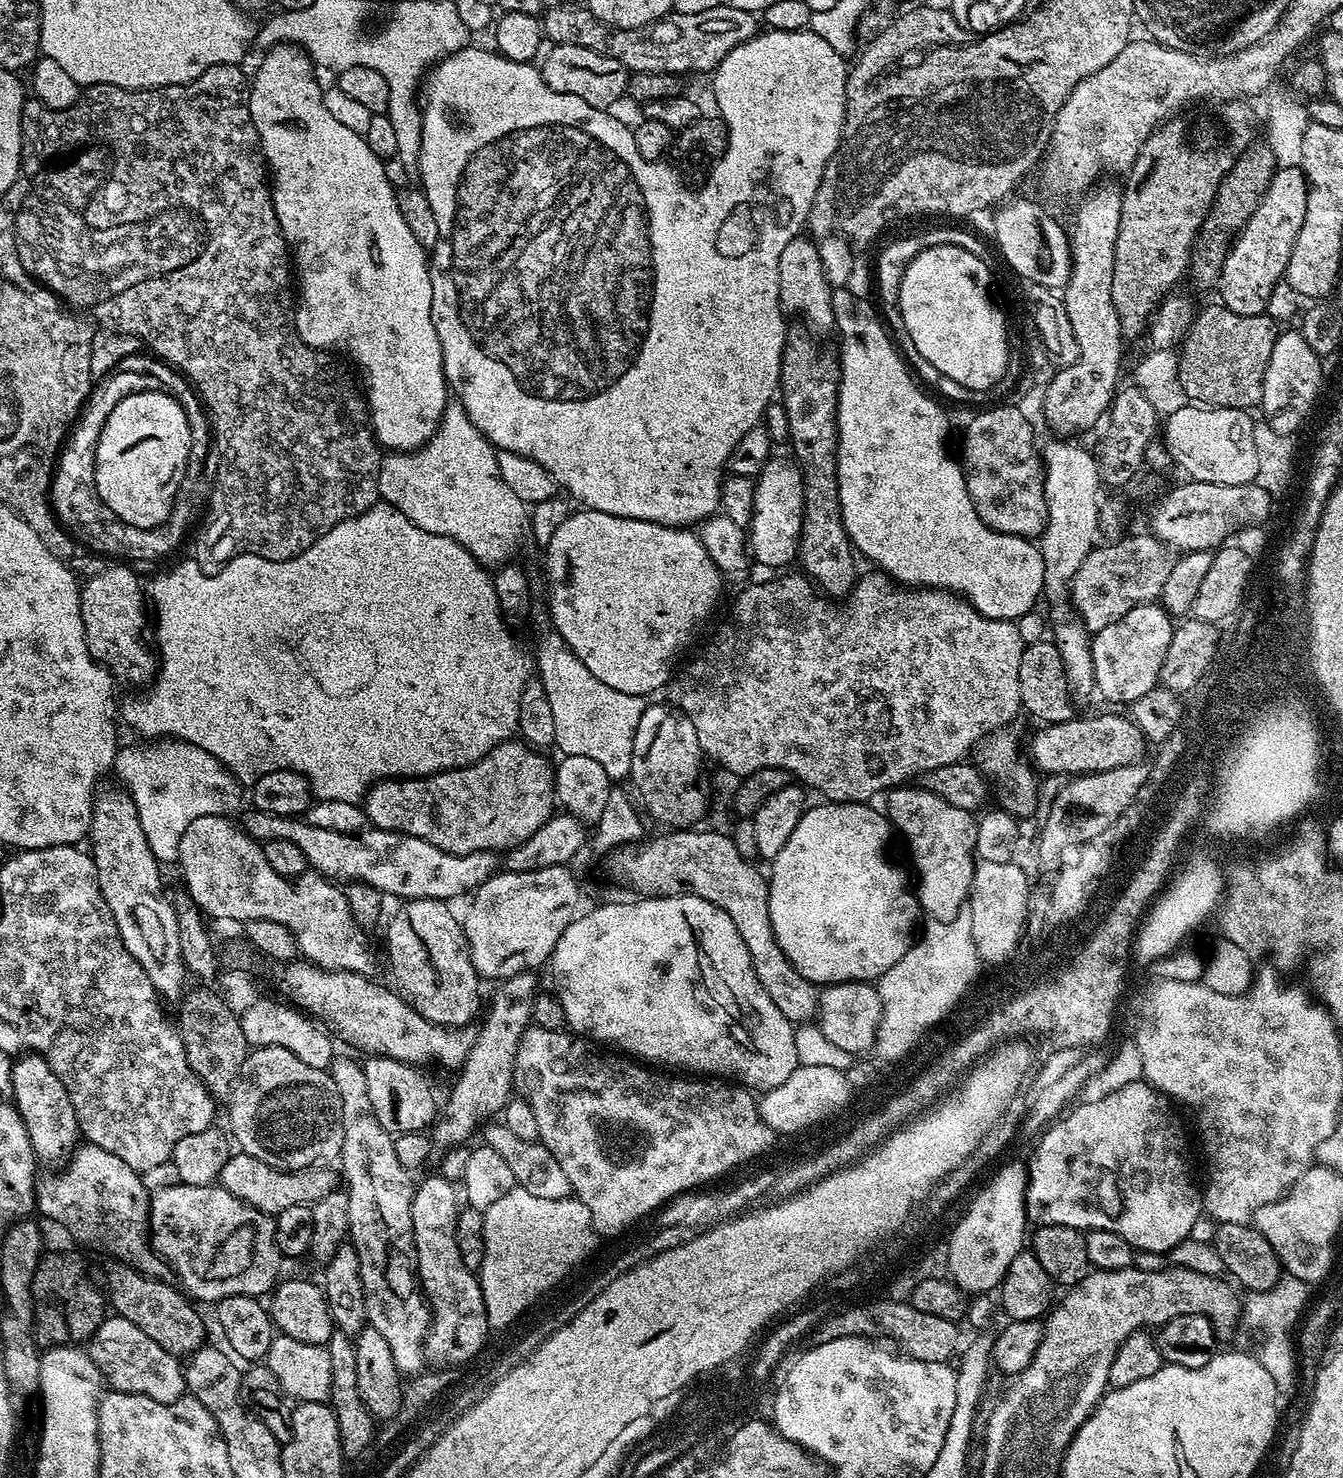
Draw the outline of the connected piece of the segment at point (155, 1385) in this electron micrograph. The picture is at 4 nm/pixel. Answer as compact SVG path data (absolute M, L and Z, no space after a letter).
M115 1314L109 1315L91 1336L86 1351L98 1366L107 1387L118 1392L133 1392L154 1398L154 1402L174 1402L186 1395L184 1369L177 1357L170 1355L154 1338L142 1334L134 1322Z

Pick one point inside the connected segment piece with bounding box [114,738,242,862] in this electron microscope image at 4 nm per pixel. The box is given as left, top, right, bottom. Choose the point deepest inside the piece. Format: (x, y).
(170, 782)

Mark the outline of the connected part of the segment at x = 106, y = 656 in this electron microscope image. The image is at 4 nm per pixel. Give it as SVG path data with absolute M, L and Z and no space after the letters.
M112 562L109 563L109 568L104 568L101 572L96 572L92 577L89 578L88 581L83 581L80 584L80 609L82 610L82 622L84 623L84 637L86 638L86 642L88 643L88 649L90 650L90 654L94 657L99 664L104 665L105 668L108 669L109 672L112 673L113 677L121 685L124 684L141 684L140 686L147 685L149 681L155 677L156 669L158 667L157 659L154 657L153 649L150 647L149 641L148 644L144 641L144 600L146 604L146 592L140 589L140 580L135 576L134 573L131 572L129 565L124 562Z

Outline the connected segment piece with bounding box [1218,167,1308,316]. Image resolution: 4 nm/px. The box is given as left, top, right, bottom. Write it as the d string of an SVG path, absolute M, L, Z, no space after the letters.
M1277 167L1276 173L1270 178L1270 186L1266 186L1254 214L1250 214L1250 218L1244 223L1228 249L1228 257L1224 260L1218 281L1219 303L1238 314L1247 316L1259 316L1267 309L1270 290L1288 271L1287 258L1292 253L1292 247L1298 238L1298 230L1306 218L1307 201L1308 179L1304 177L1303 171L1299 167Z

